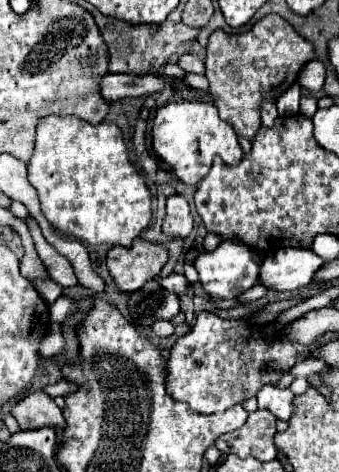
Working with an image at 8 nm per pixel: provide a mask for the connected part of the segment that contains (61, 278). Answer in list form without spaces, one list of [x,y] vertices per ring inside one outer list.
[[[29,216],[29,218],[25,220],[25,224],[27,224],[27,228],[29,228],[29,232],[31,232],[31,238],[33,238],[33,242],[35,242],[35,250],[37,250],[37,254],[39,254],[41,262],[47,266],[51,278],[53,278],[57,284],[61,284],[61,286],[75,286],[75,284],[77,284],[77,276],[75,276],[69,260],[65,260],[65,256],[61,256],[61,254],[43,238],[37,220],[35,220],[33,216]]]

